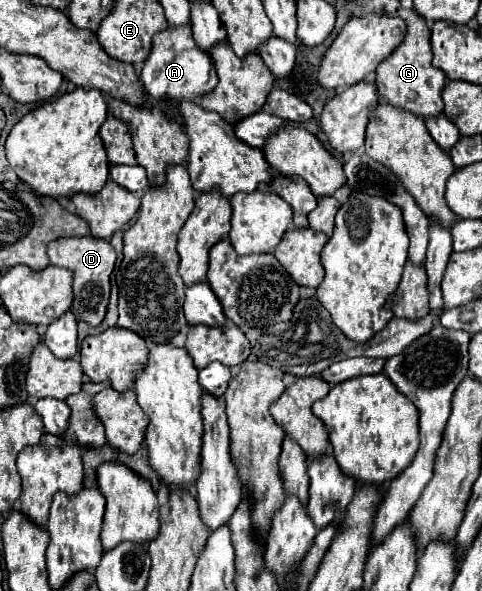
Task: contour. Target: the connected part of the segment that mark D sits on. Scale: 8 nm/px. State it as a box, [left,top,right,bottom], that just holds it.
[49,237,115,327]

